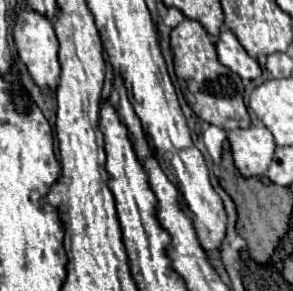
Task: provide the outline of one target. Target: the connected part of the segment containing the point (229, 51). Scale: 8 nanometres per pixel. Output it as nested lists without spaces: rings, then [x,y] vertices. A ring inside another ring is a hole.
[[[222,27],[220,35],[218,35],[218,43],[216,43],[216,53],[222,65],[226,65],[228,69],[232,69],[234,73],[238,73],[242,79],[256,79],[262,75],[260,65],[256,59],[252,59],[244,47],[238,43],[236,35],[228,29]]]

